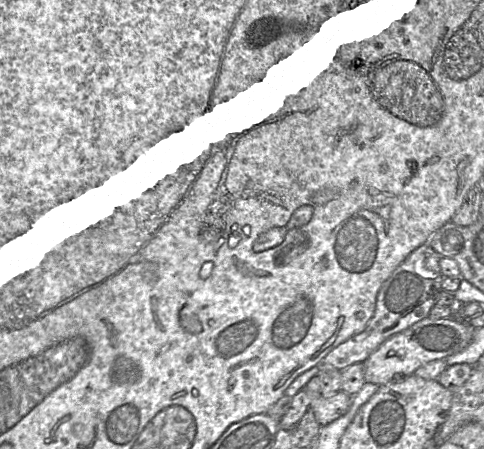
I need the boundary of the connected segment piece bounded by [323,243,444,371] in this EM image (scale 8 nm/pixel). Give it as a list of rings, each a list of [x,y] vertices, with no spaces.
[[[428,243],[415,249],[381,286],[374,314],[365,329],[332,349],[323,358],[323,364],[332,365],[340,371],[352,364],[364,363],[388,338],[427,318],[442,290],[444,276],[441,273],[440,258]]]

